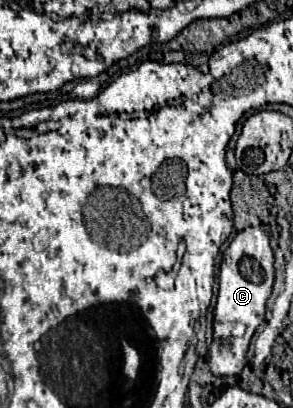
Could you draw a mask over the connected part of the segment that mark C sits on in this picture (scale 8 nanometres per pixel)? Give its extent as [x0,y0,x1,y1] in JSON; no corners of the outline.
[209,228,275,376]

